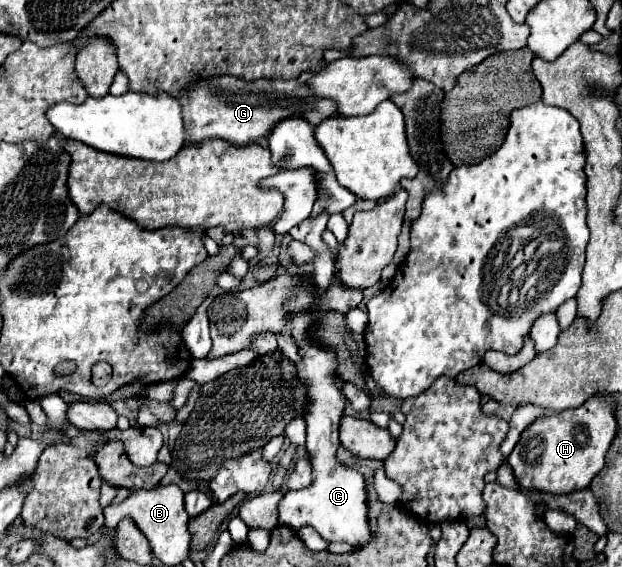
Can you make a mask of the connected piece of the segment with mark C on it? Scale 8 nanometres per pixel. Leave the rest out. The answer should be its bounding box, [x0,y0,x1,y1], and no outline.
[279,289,371,547]

